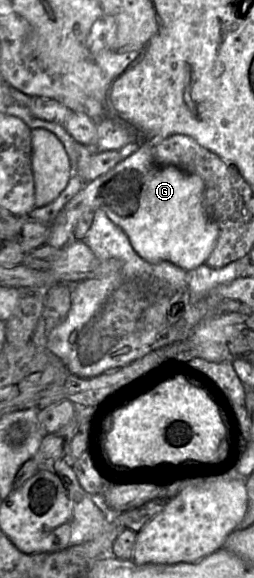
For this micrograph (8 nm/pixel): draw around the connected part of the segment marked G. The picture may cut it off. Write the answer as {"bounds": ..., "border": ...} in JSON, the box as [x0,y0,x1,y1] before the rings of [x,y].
{"bounds":[46,144,219,271],"border":[[[141,144],[132,155],[123,159],[106,174],[87,182],[57,214],[49,225],[46,244],[62,249],[74,238],[74,230],[80,217],[87,212],[103,209],[108,217],[129,237],[136,252],[150,263],[171,262],[191,271],[207,262],[218,236],[219,226],[210,215],[205,199],[205,183],[197,174],[176,166],[161,166],[154,159],[154,146]]]}

